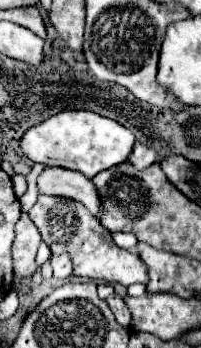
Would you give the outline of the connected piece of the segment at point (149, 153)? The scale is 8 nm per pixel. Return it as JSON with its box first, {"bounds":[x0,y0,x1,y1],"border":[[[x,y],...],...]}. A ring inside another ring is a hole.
{"bounds":[129,141,157,167],"border":[[[137,141],[133,151],[131,151],[131,155],[129,155],[129,159],[137,167],[147,167],[147,165],[151,165],[157,159],[157,149],[153,145],[149,145],[149,143],[145,145],[145,143]]]}

